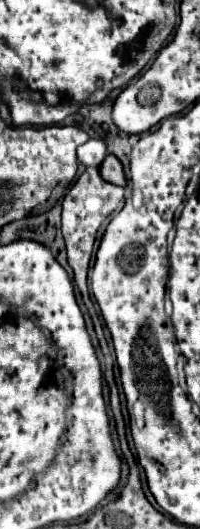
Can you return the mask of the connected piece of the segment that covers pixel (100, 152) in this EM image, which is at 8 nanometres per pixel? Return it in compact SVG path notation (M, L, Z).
M88 139L84 145L78 147L78 161L84 167L100 167L106 157L106 143L100 139Z

